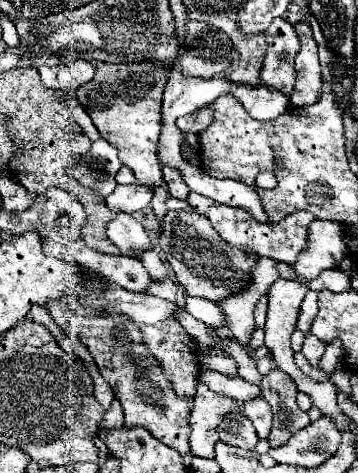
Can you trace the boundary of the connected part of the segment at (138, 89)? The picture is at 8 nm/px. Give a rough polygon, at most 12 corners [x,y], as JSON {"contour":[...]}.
{"contour":[[96,63],[78,101],[168,211],[158,63]]}

